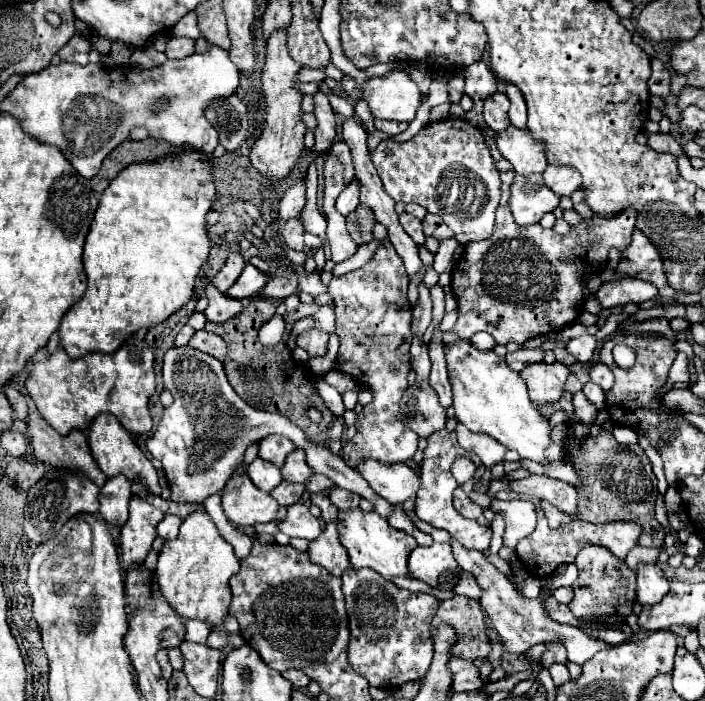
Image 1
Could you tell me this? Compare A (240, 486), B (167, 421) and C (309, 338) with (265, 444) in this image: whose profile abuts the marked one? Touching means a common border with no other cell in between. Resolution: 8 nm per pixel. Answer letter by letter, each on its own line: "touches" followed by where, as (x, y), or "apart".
A: apart
B: touches (279, 436)
C: apart

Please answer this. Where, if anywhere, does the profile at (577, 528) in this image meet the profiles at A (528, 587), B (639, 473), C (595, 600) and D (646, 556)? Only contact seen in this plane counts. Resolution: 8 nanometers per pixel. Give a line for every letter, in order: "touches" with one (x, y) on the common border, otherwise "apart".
A: touches (538, 576)
B: touches (592, 523)
C: touches (600, 546)
D: touches (629, 550)

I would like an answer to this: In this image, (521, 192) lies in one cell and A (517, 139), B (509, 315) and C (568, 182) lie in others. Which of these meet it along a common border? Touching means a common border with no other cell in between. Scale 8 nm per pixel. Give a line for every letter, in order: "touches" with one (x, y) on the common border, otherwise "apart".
A: touches (527, 175)
B: touches (519, 224)
C: touches (549, 187)

